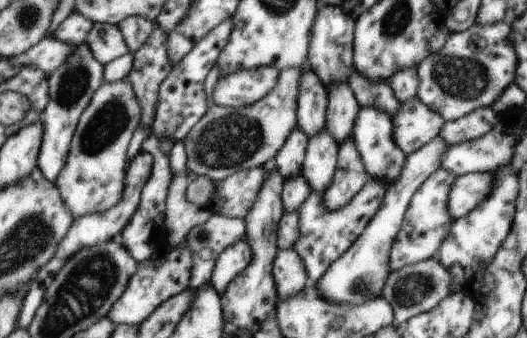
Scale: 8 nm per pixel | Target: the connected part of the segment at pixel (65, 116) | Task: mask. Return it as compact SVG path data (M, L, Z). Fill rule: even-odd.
M84 40L75 47L71 57L63 65L59 65L54 73L47 76L49 102L40 118L43 123L43 138L41 152L38 154L38 169L46 179L55 183L67 160L79 119L89 106L92 96L104 83L104 66L95 60L87 41Z

